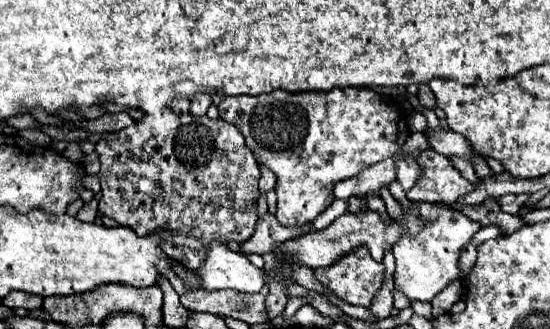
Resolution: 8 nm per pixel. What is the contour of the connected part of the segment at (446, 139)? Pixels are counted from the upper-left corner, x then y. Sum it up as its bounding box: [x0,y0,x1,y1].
[424,128,478,160]

